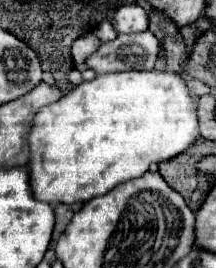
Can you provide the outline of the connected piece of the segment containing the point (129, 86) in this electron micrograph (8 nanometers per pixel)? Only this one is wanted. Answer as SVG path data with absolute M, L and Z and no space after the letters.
M128 71L128 73L110 73L110 75L98 75L94 81L84 81L80 85L76 85L70 93L66 93L60 101L52 103L52 105L46 105L44 109L40 109L40 113L36 113L34 121L32 121L32 129L28 133L28 147L30 147L30 163L28 163L28 177L30 177L30 189L32 189L32 195L38 199L38 201L44 201L44 203L50 203L50 205L56 205L56 203L66 203L66 205L72 205L72 203L84 203L84 201L90 201L92 197L98 197L98 195L104 195L108 193L110 189L114 189L116 185L124 183L124 181L130 181L130 179L136 179L136 177L142 177L146 171L148 171L148 165L150 163L160 163L160 161L166 161L166 159L172 159L176 157L178 153L182 153L184 149L188 149L196 137L200 137L200 127L198 127L198 115L196 115L196 107L198 103L192 99L188 87L186 87L186 81L182 75L176 75L176 73L160 73L160 71L154 71L154 73L148 73L148 71Z

